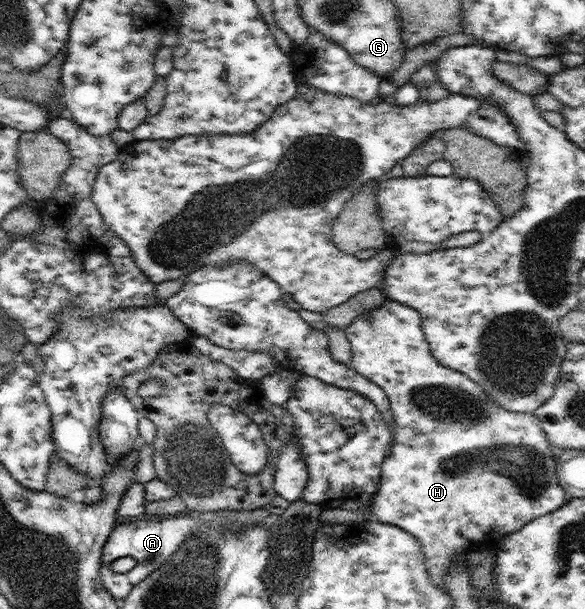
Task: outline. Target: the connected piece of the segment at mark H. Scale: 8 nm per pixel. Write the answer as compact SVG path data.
M386 295L386 299L381 306L369 310L367 314L354 319L354 323L344 329L345 335L351 344L351 359L349 367L357 371L363 378L369 379L375 383L387 395L387 401L391 405L391 414L394 417L394 427L392 428L391 452L387 452L383 460L380 473L380 484L375 492L373 500L373 517L381 523L391 524L414 535L420 541L420 547L425 554L425 563L428 567L428 573L432 582L443 588L447 593L444 577L450 570L451 566L468 567L468 555L471 552L487 549L496 551L498 543L502 541L506 535L514 534L519 531L523 525L531 522L533 519L543 515L551 514L551 512L563 507L569 498L566 491L560 486L556 472L557 452L547 440L545 431L541 427L539 420L535 418L534 413L517 414L501 408L495 400L489 398L487 392L483 391L479 384L467 378L460 372L451 370L439 363L433 353L431 353L430 345L426 340L425 334L421 329L421 316L416 309L407 307L407 304L399 303Z

